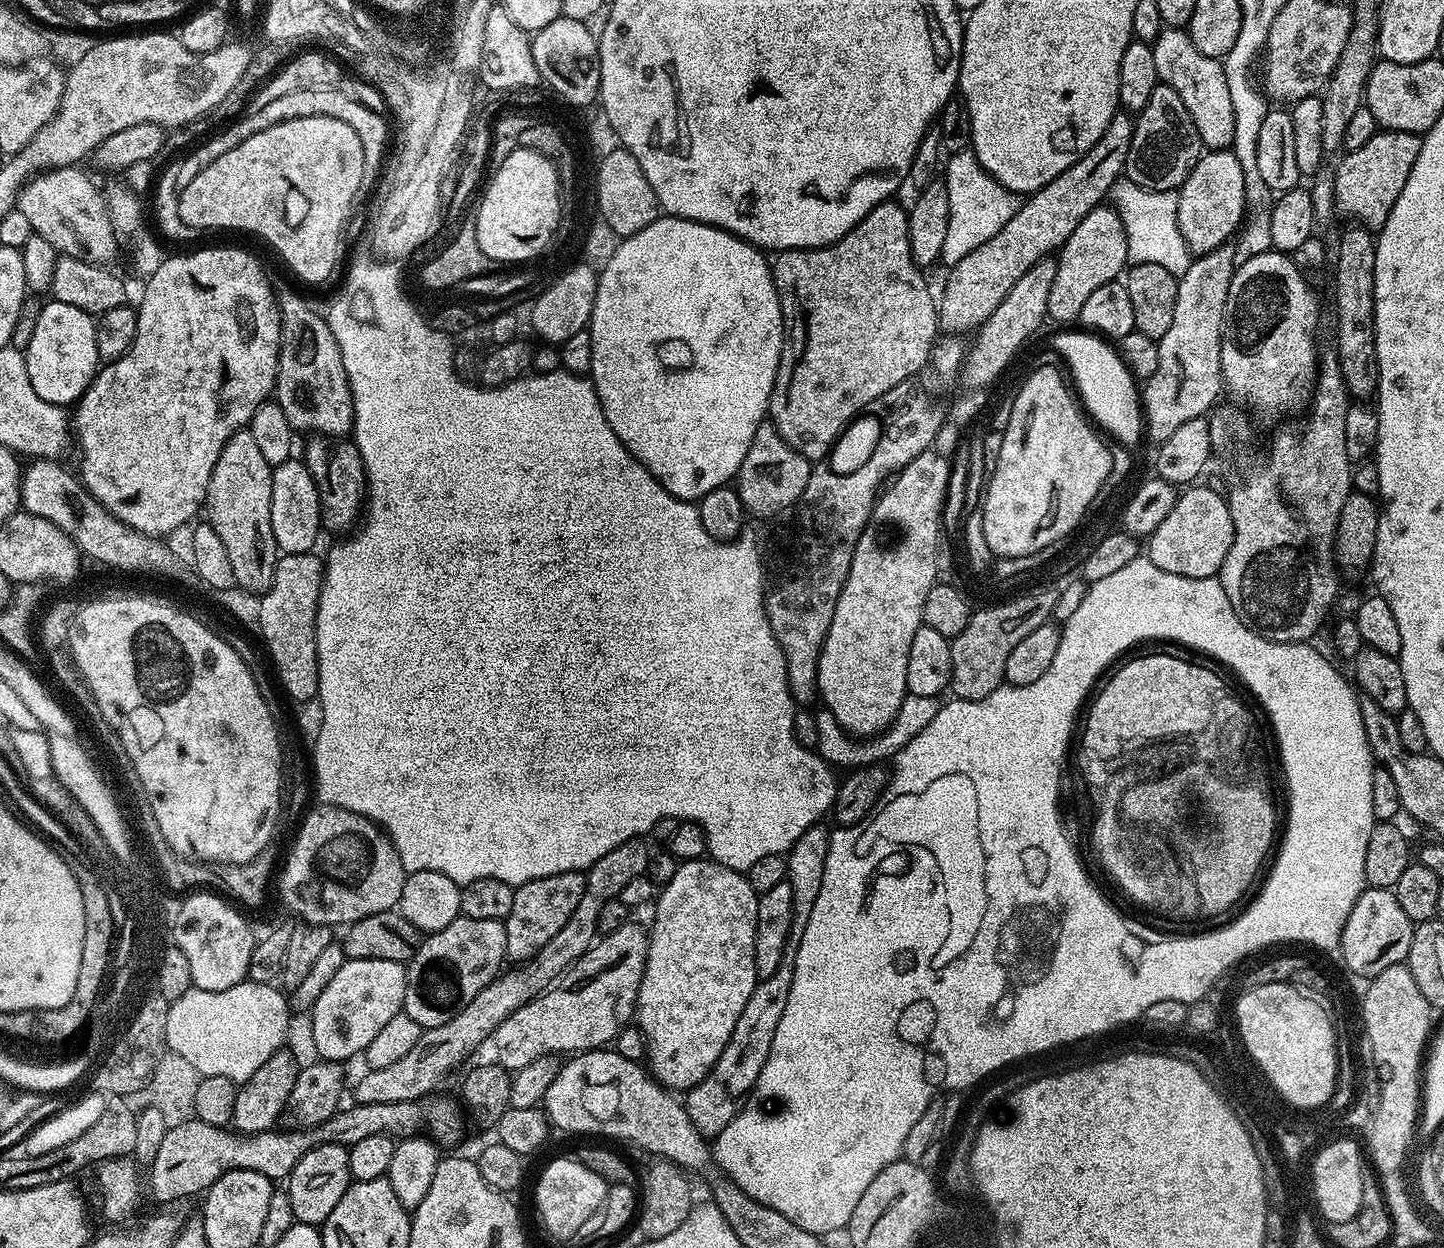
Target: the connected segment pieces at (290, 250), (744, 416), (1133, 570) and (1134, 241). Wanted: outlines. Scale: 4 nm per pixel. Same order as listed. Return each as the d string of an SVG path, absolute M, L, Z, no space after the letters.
M329 116L294 118L270 126L266 130L246 138L246 142L238 142L238 146L234 146L234 150L226 150L226 154L222 154L222 158L214 158L214 162L210 162L210 166L206 166L206 170L202 170L202 174L198 174L198 178L194 178L194 182L190 182L190 186L179 189L176 202L178 214L182 218L182 222L186 222L194 230L200 230L200 228L237 228L240 232L253 232L254 235L261 236L278 255L283 257L282 260L285 265L295 265L294 269L290 271L293 277L301 276L310 286L318 286L319 279L324 276L325 272L328 272L332 265L333 248L336 243L336 229L332 224L336 223L340 217L349 219L352 199L355 198L360 184L365 183L365 167L366 161L362 142L358 142L358 134L353 128L346 126L346 122Z
M661 215L660 219L650 222L650 226L638 230L633 236L623 237L613 256L599 269L590 333L592 387L596 389L600 405L606 414L606 422L610 422L610 430L618 434L622 446L626 446L632 457L646 466L646 470L650 470L652 477L667 492L674 494L682 502L699 502L706 494L710 494L710 490L725 487L740 471L742 458L746 458L746 450L750 450L754 442L754 430L765 423L784 345L784 319L777 302L769 257L761 249L720 228L683 220L677 216Z
M1137 558L1134 562L1122 566L1122 570L1114 570L1114 574L1109 574L1109 576L1101 580L1091 581L1087 594L1082 598L1082 606L1078 606L1078 610L1074 610L1071 618L1063 621L1060 645L1058 646L1058 654L1054 654L1054 662L1080 664L1088 654L1092 654L1092 646L1098 646L1100 640L1104 642L1102 644L1104 654L1108 654L1108 656L1120 654L1125 646L1133 645L1133 639L1141 637L1146 639L1176 639L1178 642L1189 643L1190 646L1198 650L1215 653L1217 656L1222 657L1223 661L1242 674L1242 678L1250 686L1252 694L1256 695L1258 699L1262 699L1271 709L1272 716L1275 719L1275 730L1279 731L1280 737L1283 739L1286 771L1288 776L1292 776L1292 793L1290 793L1292 796L1292 832L1288 832L1288 848L1284 848L1284 860L1280 860L1280 868L1276 868L1276 876L1272 876L1272 884L1268 884L1268 892L1264 892L1264 897L1260 899L1260 904L1256 904L1256 908L1252 908L1252 912L1248 912L1248 916L1244 916L1242 922L1235 924L1235 926L1224 925L1230 942L1234 942L1234 944L1246 942L1253 954L1257 953L1263 944L1276 944L1279 940L1301 940L1302 943L1313 944L1316 948L1339 949L1342 944L1344 927L1350 918L1352 907L1366 887L1364 883L1366 842L1370 842L1370 830L1373 824L1377 823L1376 815L1370 802L1370 782L1372 781L1374 757L1366 738L1364 714L1360 710L1359 703L1353 700L1352 704L1354 688L1349 677L1347 680L1318 649L1311 648L1313 646L1311 643L1283 644L1277 640L1267 640L1265 636L1257 636L1253 628L1246 627L1238 618L1238 614L1234 614L1234 606L1230 606L1230 598L1226 598L1226 590L1222 590L1220 581L1216 576L1211 576L1210 578L1182 578L1178 574L1166 574L1166 570L1158 570L1158 566L1154 566L1154 562L1147 558Z
M1120 178L1110 189L1110 200L1111 198L1114 215L1124 227L1129 261L1132 264L1154 262L1154 266L1166 266L1166 270L1170 270L1170 274L1174 274L1177 278L1186 274L1190 258L1177 230L1177 193L1146 190L1126 178Z

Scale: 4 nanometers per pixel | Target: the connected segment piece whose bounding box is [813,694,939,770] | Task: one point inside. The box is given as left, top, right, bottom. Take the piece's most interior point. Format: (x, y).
(833, 745)

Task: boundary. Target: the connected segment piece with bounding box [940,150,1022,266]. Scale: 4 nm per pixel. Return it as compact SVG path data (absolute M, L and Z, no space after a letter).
M953 152L947 159L948 173L943 173L942 179L950 194L950 222L946 226L940 260L951 266L998 234L1006 222L1014 218L1022 200L1015 191L997 181L980 164L975 152Z

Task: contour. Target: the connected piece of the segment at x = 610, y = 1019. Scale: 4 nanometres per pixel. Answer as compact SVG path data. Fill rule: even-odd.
M625 922L622 926L618 926L618 930L601 935L599 939L593 943L588 952L581 960L577 960L548 991L543 992L538 998L534 998L526 1006L522 1006L518 1010L514 1010L514 1014L510 1014L505 1020L498 1025L494 1033L494 1041L496 1040L496 1056L495 1059L509 1070L517 1070L524 1066L528 1066L530 1062L534 1062L540 1056L548 1056L549 1054L560 1054L556 1052L568 1052L564 1054L575 1054L578 1052L587 1052L589 1050L600 1050L605 1046L611 1045L613 1040L618 1036L621 1030L633 1019L634 1007L636 1005L636 994L638 986L642 982L642 974L646 966L646 958L648 957L648 937L649 933L640 924L632 924L633 922Z

